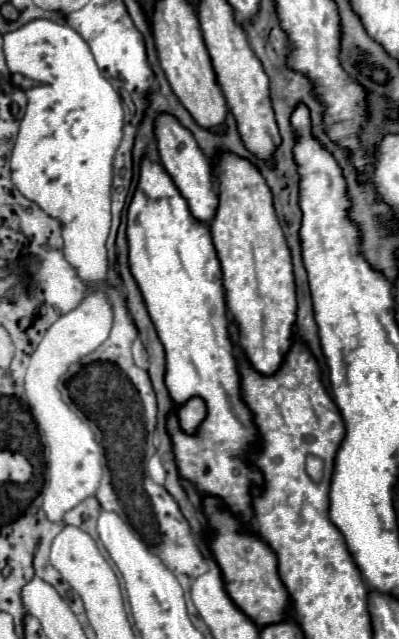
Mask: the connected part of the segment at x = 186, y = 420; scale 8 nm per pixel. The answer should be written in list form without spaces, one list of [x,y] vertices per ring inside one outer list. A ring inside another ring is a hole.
[[[192,398],[188,400],[182,408],[178,408],[178,418],[180,418],[180,426],[182,430],[186,430],[188,434],[196,432],[198,424],[204,420],[206,416],[206,406],[200,398]]]

